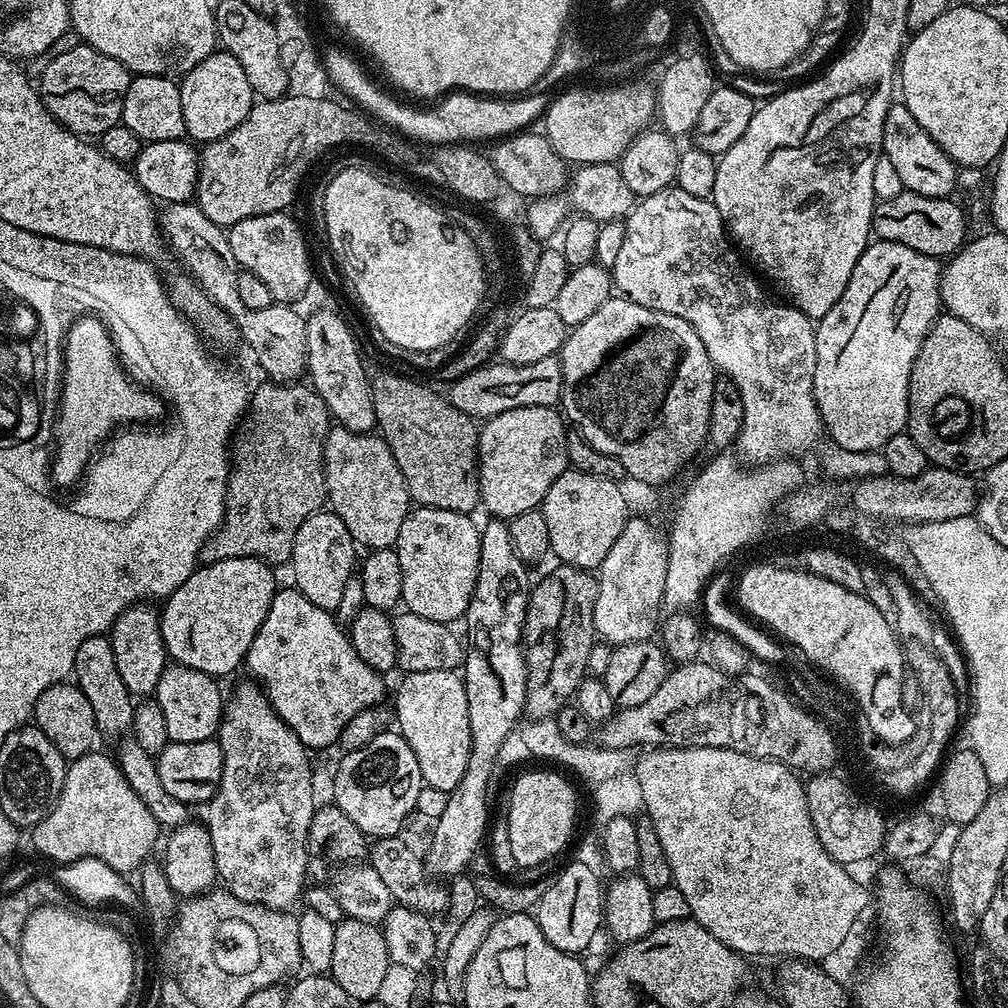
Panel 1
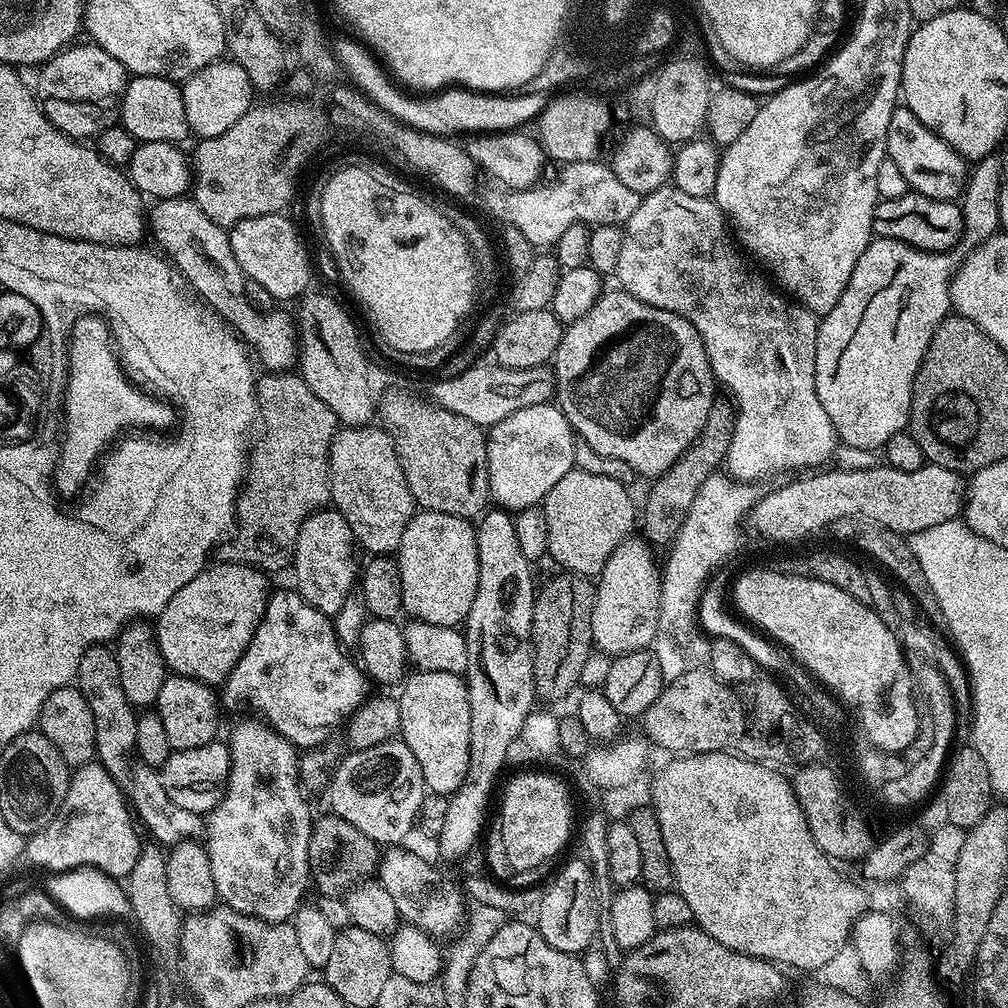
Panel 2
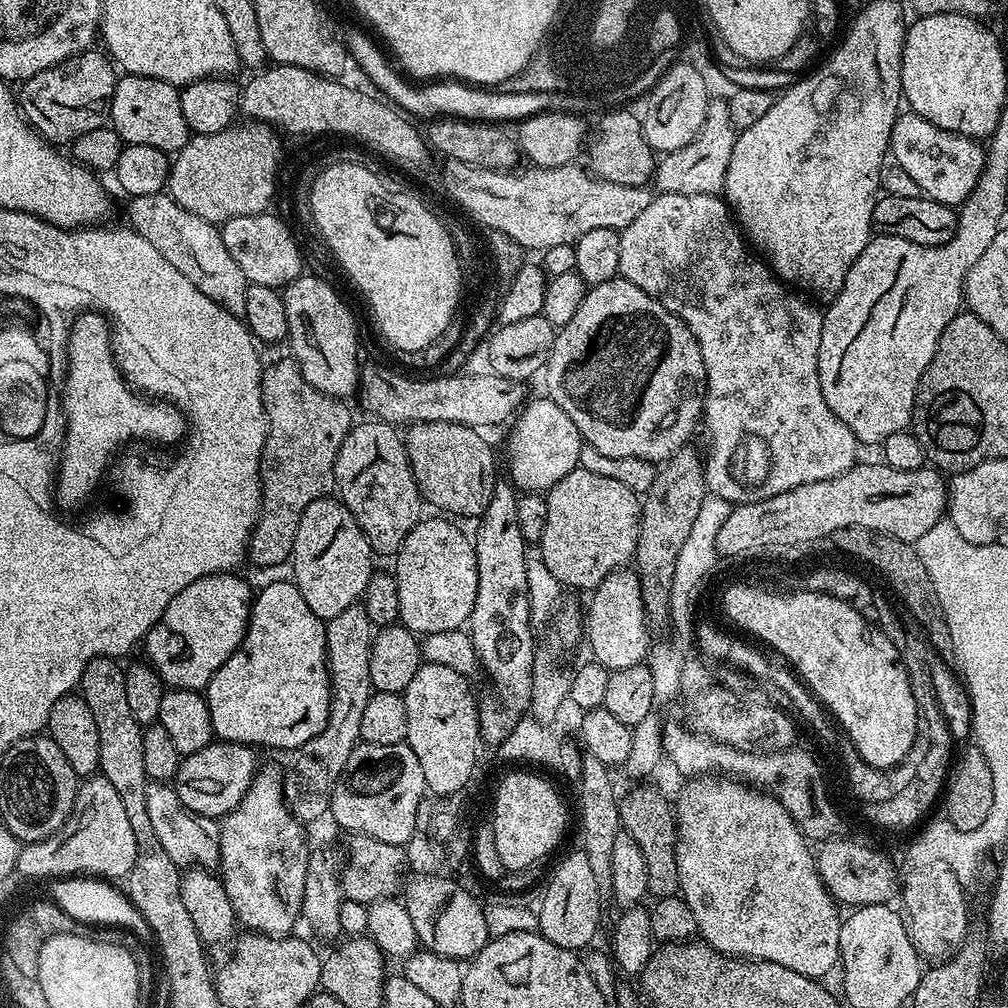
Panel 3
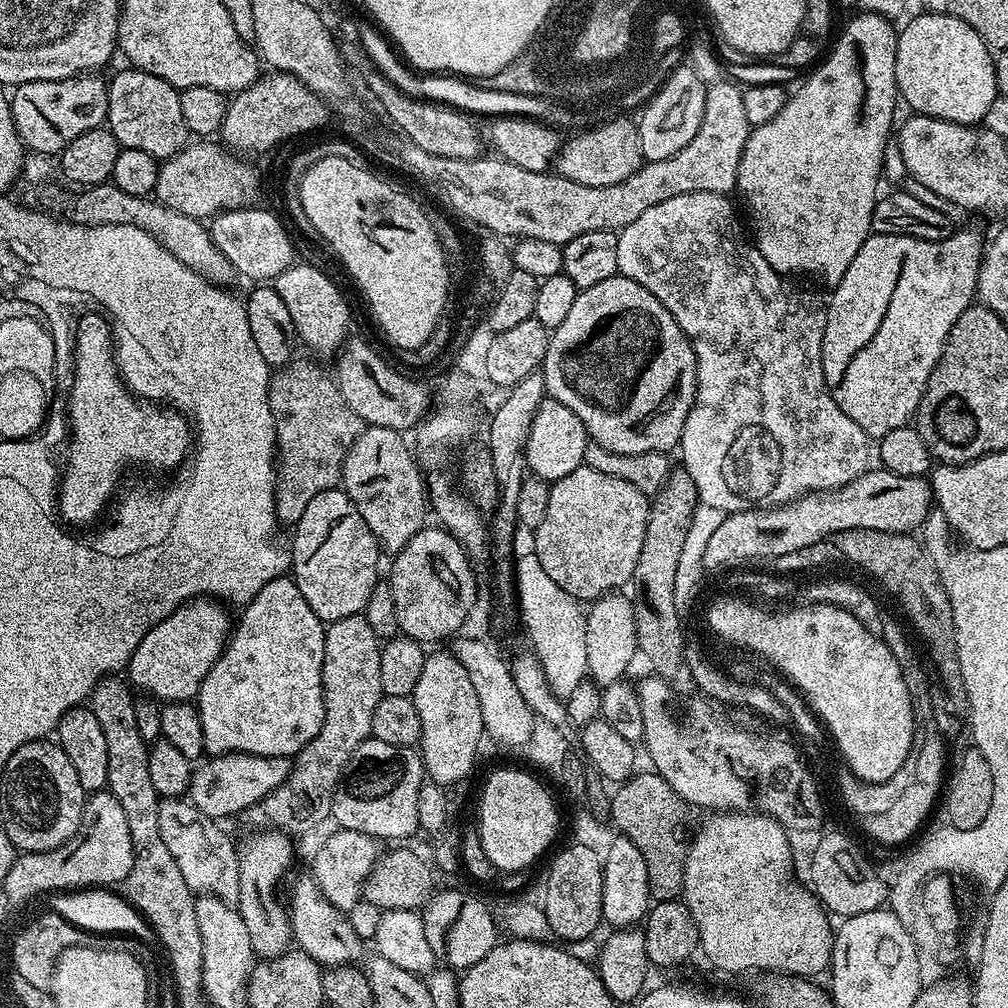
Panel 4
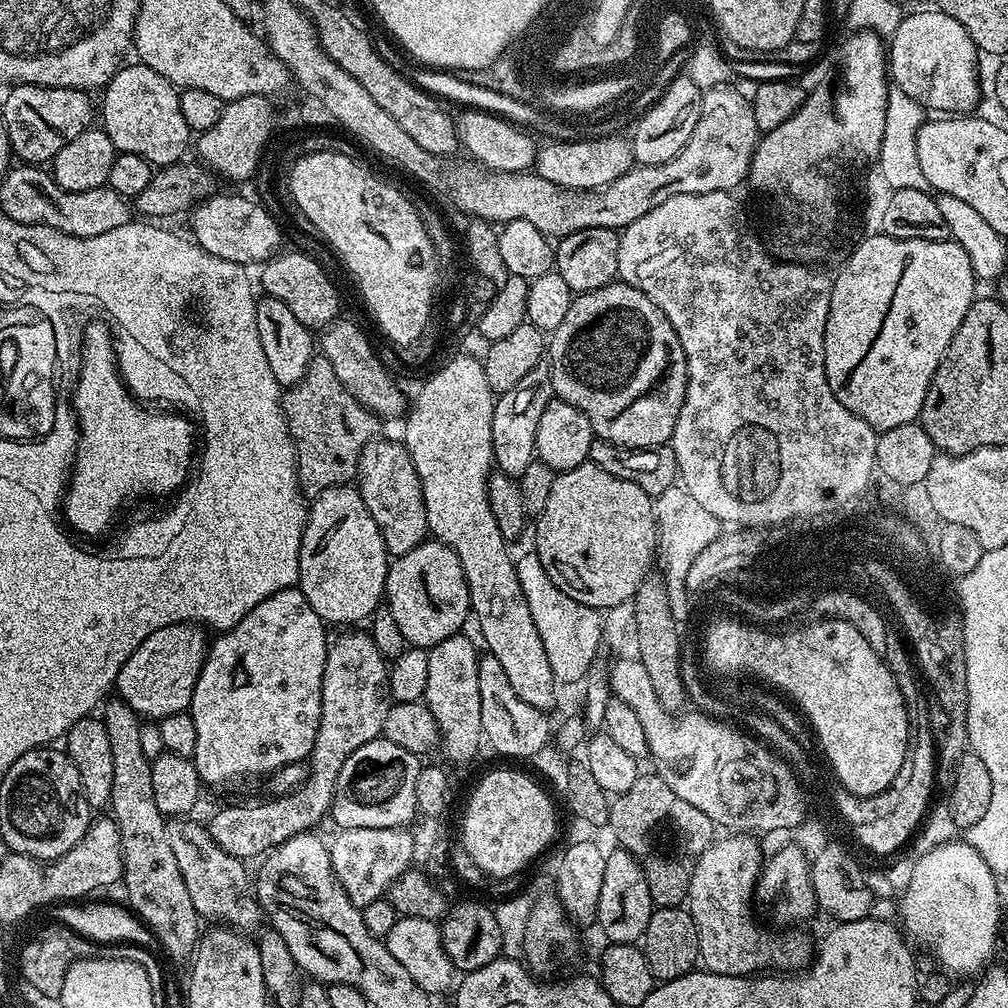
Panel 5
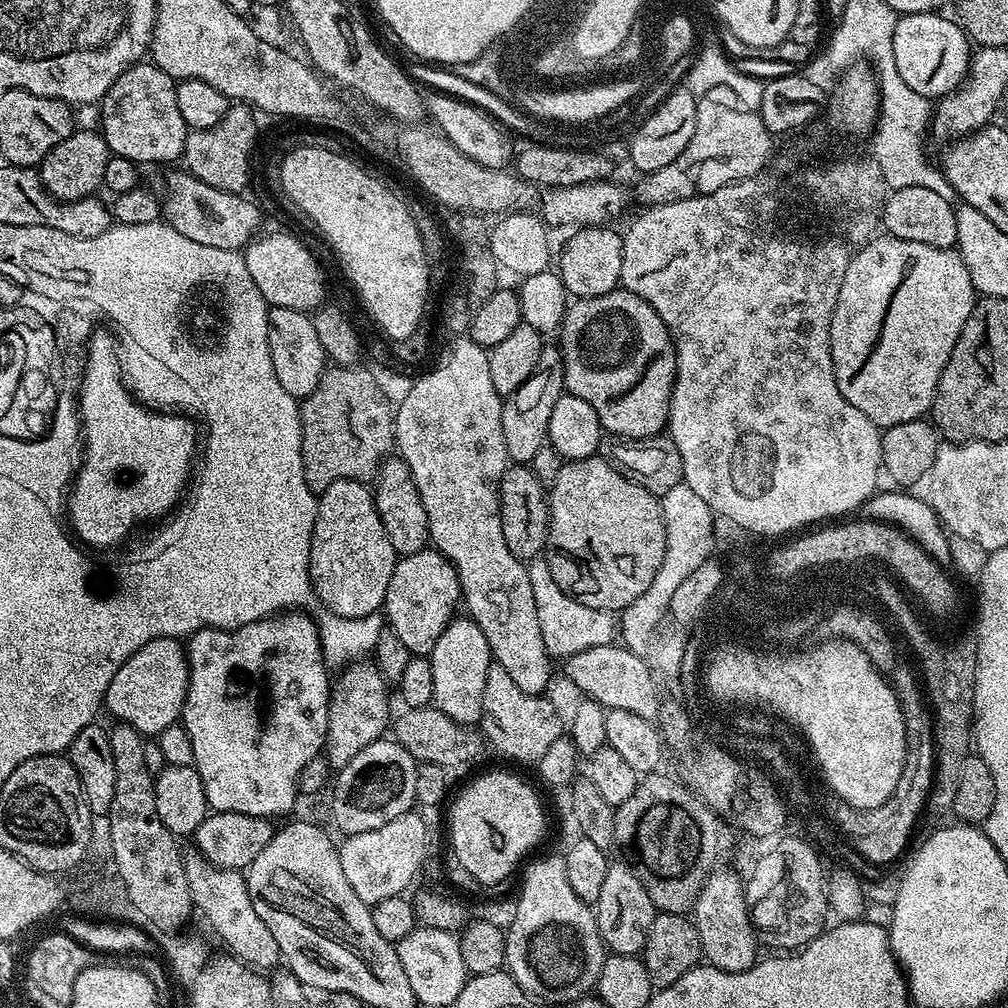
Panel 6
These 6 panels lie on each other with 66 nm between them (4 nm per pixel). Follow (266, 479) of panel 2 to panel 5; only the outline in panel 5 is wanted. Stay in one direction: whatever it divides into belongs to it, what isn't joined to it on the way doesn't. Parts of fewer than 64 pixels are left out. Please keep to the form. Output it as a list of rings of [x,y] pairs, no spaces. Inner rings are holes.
[[[322,354],[313,355],[308,373],[283,393],[282,403],[284,417],[288,420],[288,429],[296,447],[301,489],[309,497],[314,497],[330,486],[349,483],[357,475],[363,448],[372,440],[377,439],[379,432],[376,431],[379,430],[381,421],[376,413],[362,406],[362,402],[358,402],[358,398],[354,398],[354,394],[346,390],[346,386],[338,380],[338,374],[334,374],[334,366],[330,366],[330,362]]]

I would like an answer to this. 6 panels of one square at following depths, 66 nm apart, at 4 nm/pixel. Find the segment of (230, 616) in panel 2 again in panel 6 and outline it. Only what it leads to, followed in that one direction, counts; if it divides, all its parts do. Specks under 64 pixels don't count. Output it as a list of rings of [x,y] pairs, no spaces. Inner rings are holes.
[[[177,637],[154,638],[142,646],[114,674],[104,695],[103,707],[121,724],[128,724],[145,738],[159,737],[166,726],[183,717],[188,693],[186,648]]]

